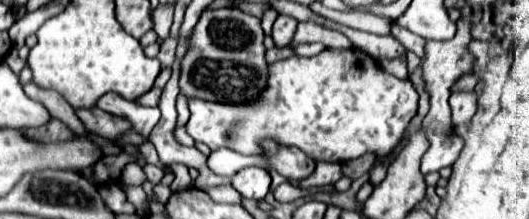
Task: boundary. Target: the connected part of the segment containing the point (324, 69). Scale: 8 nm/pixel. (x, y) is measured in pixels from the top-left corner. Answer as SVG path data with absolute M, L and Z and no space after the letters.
M324 49L314 57L288 57L276 63L270 63L266 89L258 99L248 103L212 103L202 99L188 99L190 119L186 123L188 135L194 141L206 143L210 149L228 147L242 155L264 155L262 141L272 139L278 145L298 147L314 161L342 163L366 153L376 153L378 157L390 153L412 117L418 109L419 95L410 81L400 81L394 75L388 75L380 69L368 53L360 49Z

